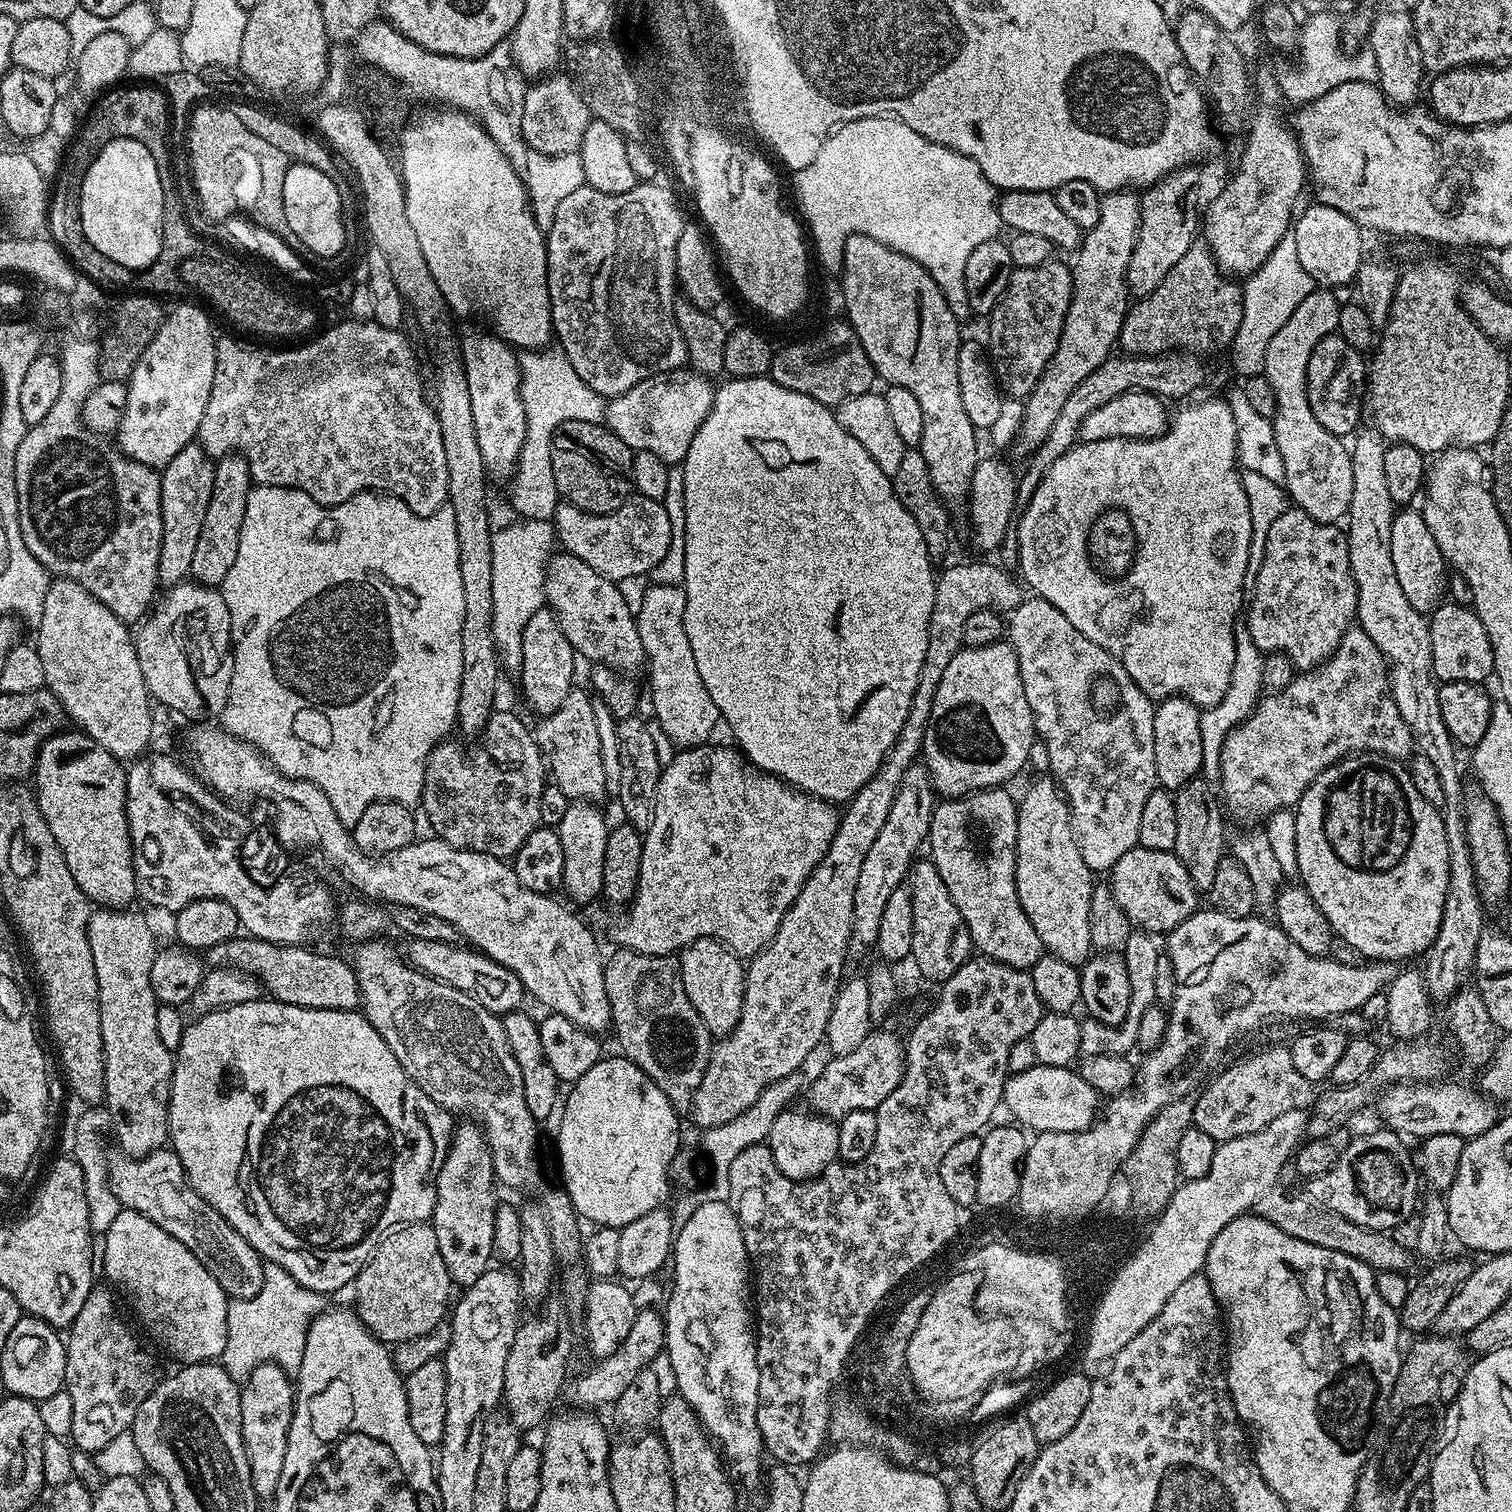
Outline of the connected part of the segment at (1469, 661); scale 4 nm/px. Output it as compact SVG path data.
M1444 602L1431 613L1428 620L1430 630L1430 654L1434 658L1434 674L1440 684L1470 682L1483 685L1484 679L1493 675L1494 650L1490 638L1486 638L1486 626L1471 608L1455 602Z

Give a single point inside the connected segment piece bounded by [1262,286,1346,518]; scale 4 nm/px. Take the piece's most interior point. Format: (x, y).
(1312, 456)

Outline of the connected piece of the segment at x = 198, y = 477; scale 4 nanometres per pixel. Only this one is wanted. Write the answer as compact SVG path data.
M199 442L188 444L160 472L162 486L162 550L158 554L158 581L175 586L189 579L194 562L194 550L202 535L206 506L210 506L210 490L214 490L213 457Z

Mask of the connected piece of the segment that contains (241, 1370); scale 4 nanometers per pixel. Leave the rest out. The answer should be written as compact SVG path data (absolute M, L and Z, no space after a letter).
M265 1263L264 1266L264 1285L254 1298L245 1300L229 1299L228 1302L228 1321L226 1322L226 1346L222 1363L224 1368L231 1376L237 1378L246 1378L260 1364L276 1364L289 1374L295 1374L300 1371L302 1366L302 1354L306 1350L306 1334L308 1327L312 1324L312 1319L325 1311L325 1297L321 1293L310 1290L302 1286L282 1266L277 1264Z

